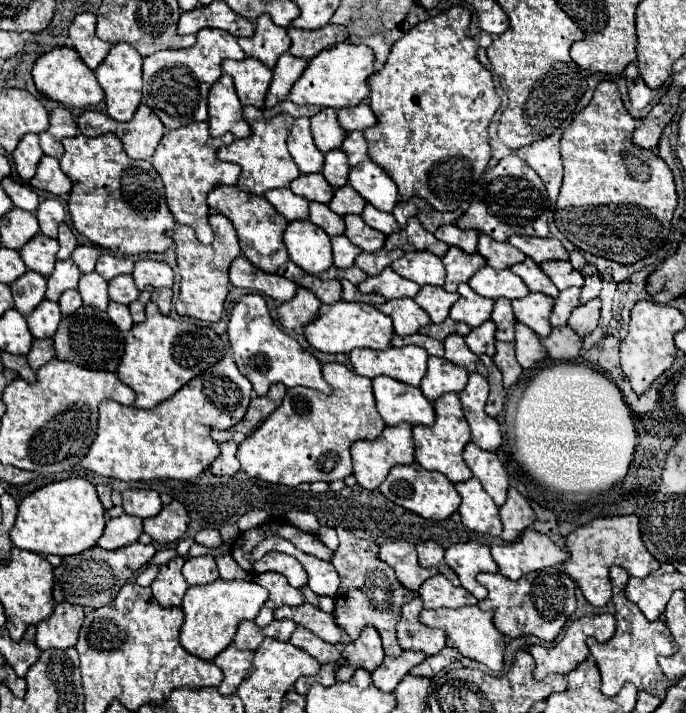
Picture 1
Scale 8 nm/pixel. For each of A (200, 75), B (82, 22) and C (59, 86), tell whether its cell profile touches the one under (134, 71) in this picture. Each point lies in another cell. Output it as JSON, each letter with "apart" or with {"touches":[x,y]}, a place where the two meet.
{"A":{"touches":[143,80]},"B":{"touches":[103,58]},"C":{"touches":[100,85]}}

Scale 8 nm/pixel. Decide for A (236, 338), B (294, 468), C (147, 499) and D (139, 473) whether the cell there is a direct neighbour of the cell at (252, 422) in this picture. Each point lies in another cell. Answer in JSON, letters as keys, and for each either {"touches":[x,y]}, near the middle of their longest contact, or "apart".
{"A":{"touches":[269,388]},"B":{"touches":[267,417]},"C":"apart","D":{"touches":[231,426]}}

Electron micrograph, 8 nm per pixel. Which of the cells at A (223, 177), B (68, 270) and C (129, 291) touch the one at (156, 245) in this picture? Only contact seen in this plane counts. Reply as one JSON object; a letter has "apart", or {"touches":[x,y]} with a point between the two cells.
{"A":{"touches":[164,191]},"B":"apart","C":"apart"}

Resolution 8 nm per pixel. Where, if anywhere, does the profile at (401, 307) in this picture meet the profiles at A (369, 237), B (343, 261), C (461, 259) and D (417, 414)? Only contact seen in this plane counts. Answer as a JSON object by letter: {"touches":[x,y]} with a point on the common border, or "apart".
{"A":"apart","B":"apart","C":"apart","D":"apart"}

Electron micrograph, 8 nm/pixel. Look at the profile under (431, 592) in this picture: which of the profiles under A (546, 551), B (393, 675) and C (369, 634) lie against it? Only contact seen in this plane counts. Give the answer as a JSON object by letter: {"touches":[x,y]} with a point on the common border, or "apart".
{"A":"apart","B":"apart","C":"apart"}

